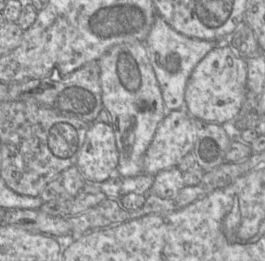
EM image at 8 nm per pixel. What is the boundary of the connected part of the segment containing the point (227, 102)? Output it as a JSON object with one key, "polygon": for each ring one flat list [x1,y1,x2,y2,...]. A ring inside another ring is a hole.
{"polygon":[[219,43,196,65,185,88,185,110,204,122,229,125,247,98,247,63,227,43]]}

